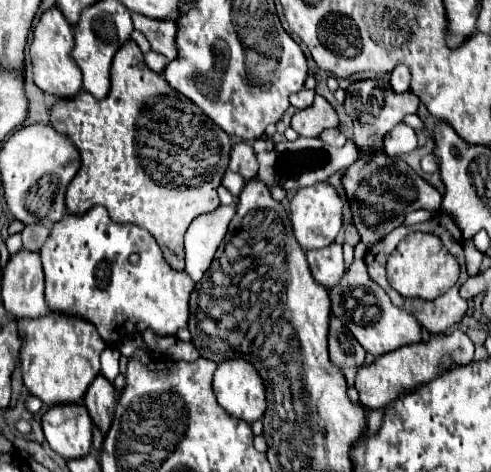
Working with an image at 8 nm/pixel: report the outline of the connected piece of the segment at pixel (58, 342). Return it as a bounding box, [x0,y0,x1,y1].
[18,312,106,406]

